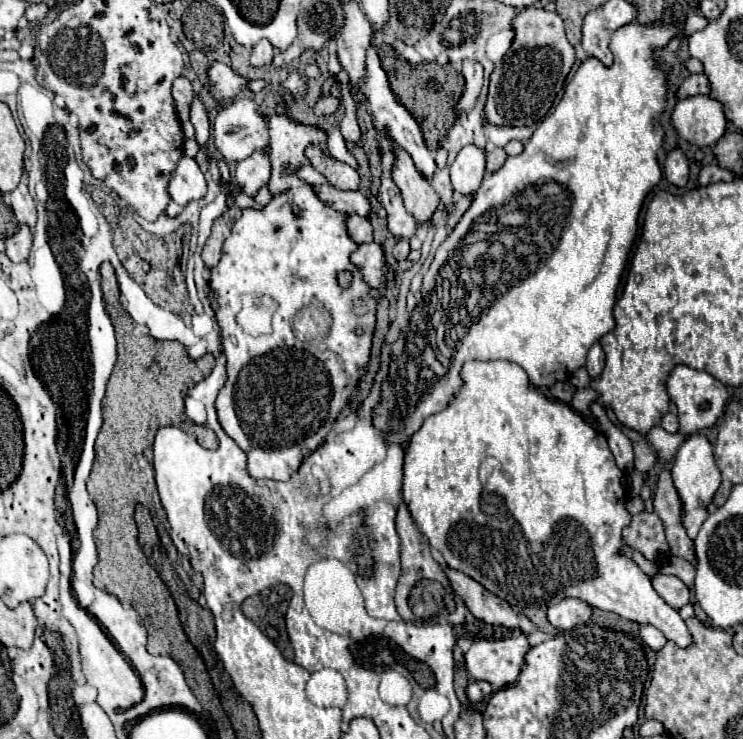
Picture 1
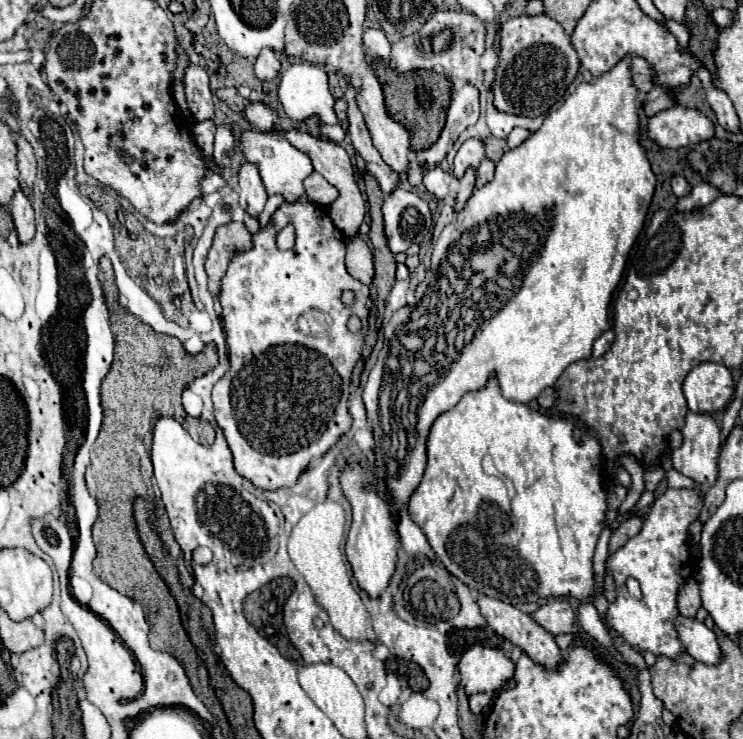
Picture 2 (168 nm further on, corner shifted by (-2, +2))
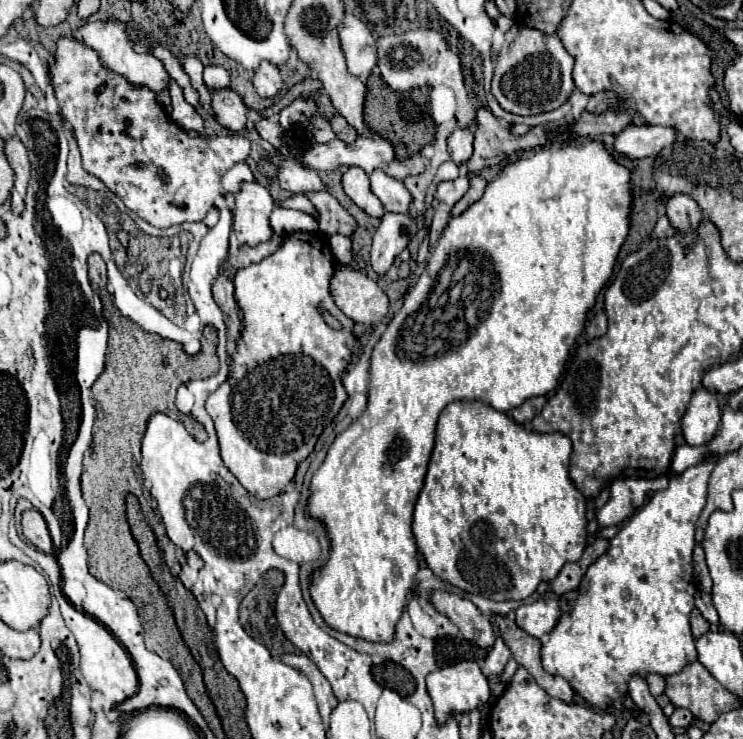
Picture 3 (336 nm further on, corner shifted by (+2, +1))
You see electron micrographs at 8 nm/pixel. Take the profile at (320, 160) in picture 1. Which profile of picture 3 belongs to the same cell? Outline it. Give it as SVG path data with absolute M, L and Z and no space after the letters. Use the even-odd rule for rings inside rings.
M260 118L254 122L254 126L264 140L268 140L274 148L278 148L278 142L282 142L282 134L284 134L284 130L278 122L268 120L268 118Z

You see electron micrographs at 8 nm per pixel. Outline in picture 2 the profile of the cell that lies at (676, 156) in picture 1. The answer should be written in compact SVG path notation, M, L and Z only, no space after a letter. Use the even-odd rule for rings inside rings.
M676 175L676 177L672 179L672 191L674 191L674 195L676 195L676 197L686 197L686 195L690 193L690 185L686 183L686 179L684 179L684 177Z

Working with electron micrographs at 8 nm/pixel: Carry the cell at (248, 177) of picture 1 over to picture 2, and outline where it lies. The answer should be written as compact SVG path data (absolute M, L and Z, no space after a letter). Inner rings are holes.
M244 163L240 169L240 207L252 217L258 217L264 209L268 193L260 179L258 167L254 163Z

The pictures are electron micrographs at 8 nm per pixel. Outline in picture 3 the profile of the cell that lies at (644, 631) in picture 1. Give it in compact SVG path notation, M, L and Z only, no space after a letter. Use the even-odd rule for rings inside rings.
M718 456L684 470L678 478L670 478L666 490L656 492L646 506L642 506L610 540L610 548L602 554L584 574L578 596L572 602L572 612L562 614L556 628L542 640L542 662L550 674L564 676L570 686L592 706L602 710L616 706L624 710L622 692L632 674L678 674L686 664L694 662L696 648L688 626L688 614L694 608L694 574L692 574L692 550L694 550L694 524L706 504L708 476L712 474Z

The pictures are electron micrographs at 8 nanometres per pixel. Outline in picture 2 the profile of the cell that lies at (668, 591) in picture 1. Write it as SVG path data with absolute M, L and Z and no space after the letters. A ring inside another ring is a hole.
M694 579L686 581L680 595L678 595L678 607L680 607L680 615L682 617L690 617L694 619L698 609L702 607L702 601L700 601L700 591L698 591L698 585Z

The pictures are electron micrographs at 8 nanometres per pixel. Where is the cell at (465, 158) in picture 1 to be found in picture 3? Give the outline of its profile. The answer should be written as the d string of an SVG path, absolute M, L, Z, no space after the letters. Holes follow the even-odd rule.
M464 128L464 130L454 130L448 138L448 154L450 154L450 160L458 166L462 166L470 156L472 156L472 140L474 140L474 134Z

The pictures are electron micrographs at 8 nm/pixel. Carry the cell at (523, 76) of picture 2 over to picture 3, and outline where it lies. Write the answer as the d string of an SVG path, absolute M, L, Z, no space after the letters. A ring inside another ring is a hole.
M514 24L504 34L504 46L494 64L492 94L498 104L512 114L532 116L558 108L574 90L574 58L564 50L556 34L548 36L536 28Z

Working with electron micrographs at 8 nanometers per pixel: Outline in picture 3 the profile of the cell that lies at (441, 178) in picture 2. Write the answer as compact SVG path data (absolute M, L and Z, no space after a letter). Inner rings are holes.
M462 176L462 178L450 180L450 182L440 182L436 186L434 198L440 202L446 202L448 206L454 206L464 196L466 190L468 190L468 176Z

